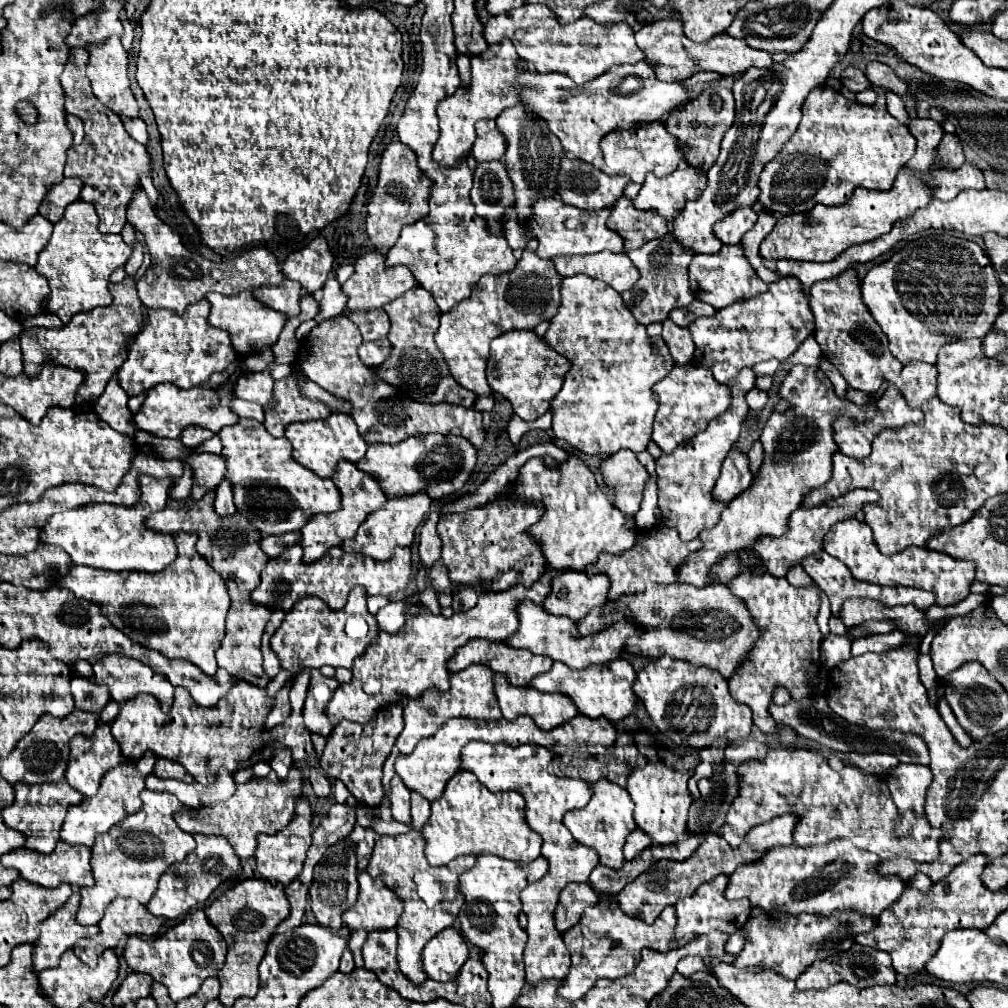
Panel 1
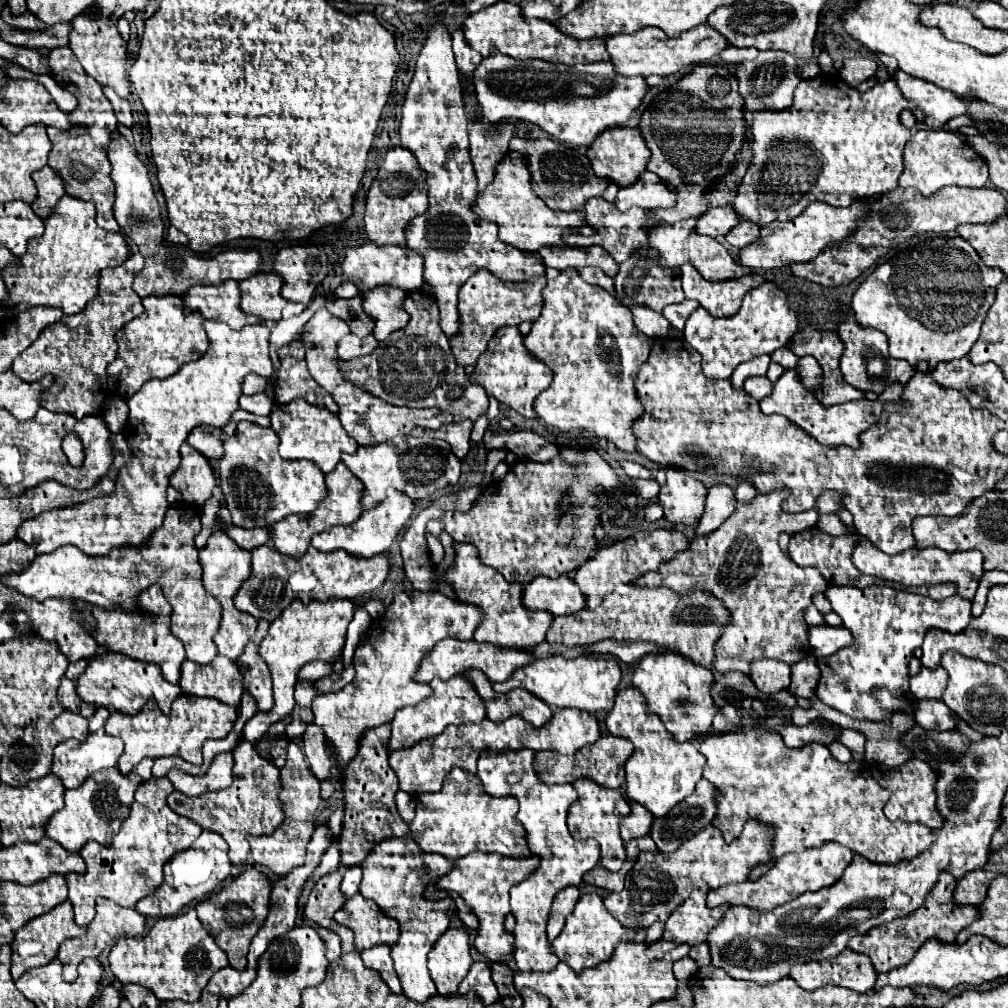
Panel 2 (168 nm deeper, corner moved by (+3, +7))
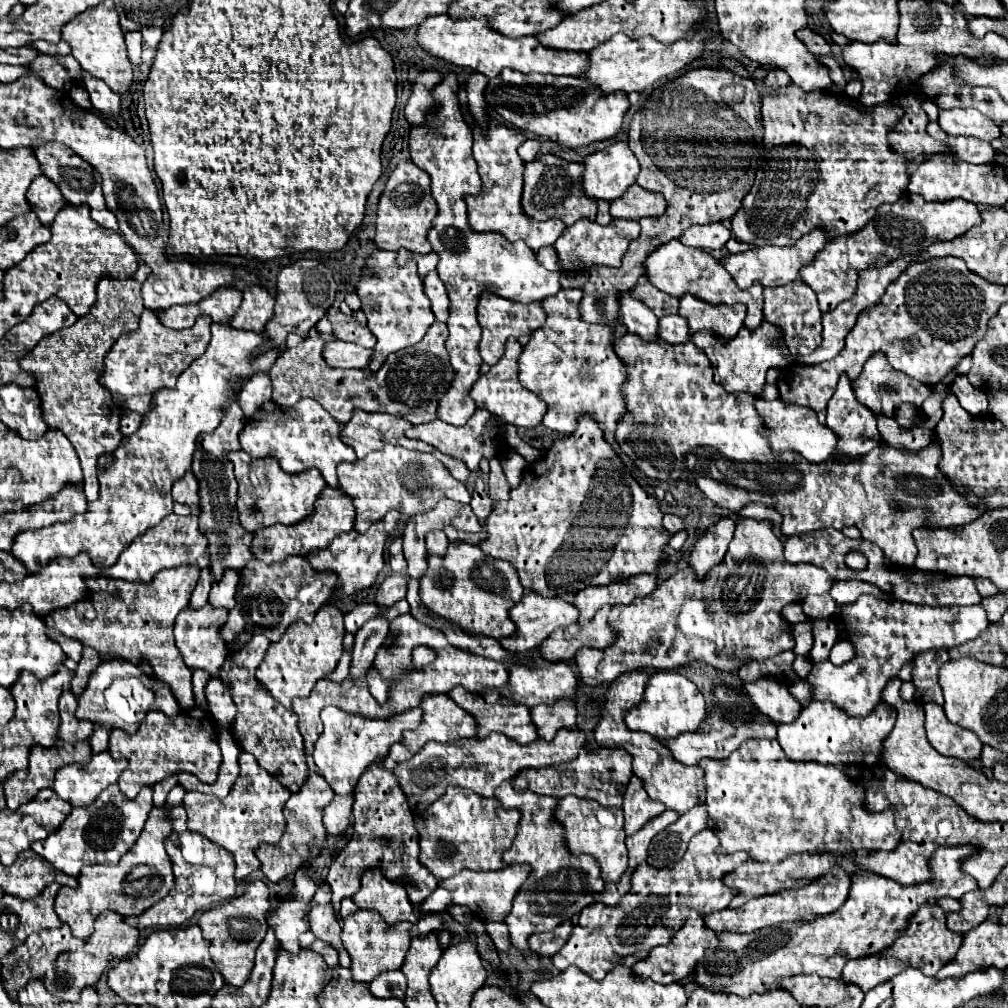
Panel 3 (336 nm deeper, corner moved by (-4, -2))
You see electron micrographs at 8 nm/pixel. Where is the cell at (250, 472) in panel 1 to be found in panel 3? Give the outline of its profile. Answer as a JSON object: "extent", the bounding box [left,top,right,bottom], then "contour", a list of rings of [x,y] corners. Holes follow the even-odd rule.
{"extent":[228,451,326,533],"contour":[[[232,451],[228,459],[234,465],[234,475],[238,481],[238,513],[240,523],[246,531],[254,533],[260,527],[270,527],[276,523],[282,525],[294,525],[306,515],[312,513],[314,501],[318,499],[320,491],[326,487],[320,471],[308,469],[300,475],[288,475],[286,471],[280,471],[280,465],[276,459],[252,459],[246,451]]]}

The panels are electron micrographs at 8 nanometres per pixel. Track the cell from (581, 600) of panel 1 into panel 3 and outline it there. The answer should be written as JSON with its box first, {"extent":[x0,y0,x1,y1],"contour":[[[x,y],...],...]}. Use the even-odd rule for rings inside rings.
{"extent":[500,593,578,653],"contour":[[[528,593],[520,599],[520,603],[516,603],[510,611],[508,611],[510,619],[516,623],[516,631],[512,637],[508,639],[500,639],[502,649],[510,651],[510,653],[524,653],[530,649],[540,647],[540,643],[558,627],[568,627],[574,625],[578,619],[576,607],[570,607],[570,603],[558,599],[558,597],[542,597],[536,593]]]}

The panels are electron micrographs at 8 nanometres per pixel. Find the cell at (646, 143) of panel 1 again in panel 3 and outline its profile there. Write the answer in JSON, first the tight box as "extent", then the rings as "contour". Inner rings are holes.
{"extent":[582,141,640,201],"contour":[[[614,141],[606,149],[586,155],[582,165],[582,191],[598,201],[616,199],[616,195],[622,195],[640,173],[638,159],[624,141]]]}

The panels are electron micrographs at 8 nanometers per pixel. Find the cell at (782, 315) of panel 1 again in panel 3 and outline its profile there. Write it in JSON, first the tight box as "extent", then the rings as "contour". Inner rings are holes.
{"extent":[692,321,788,397],"contour":[[[764,321],[762,327],[758,327],[756,331],[748,331],[746,327],[742,327],[738,331],[738,335],[734,339],[728,341],[726,347],[722,347],[720,343],[716,343],[718,339],[710,333],[710,331],[700,331],[692,337],[692,341],[706,351],[708,359],[712,361],[712,367],[714,367],[714,379],[722,383],[722,387],[730,393],[736,393],[736,391],[744,391],[744,393],[750,393],[754,397],[760,397],[762,395],[762,389],[764,389],[764,377],[766,377],[766,371],[772,369],[772,367],[786,367],[788,365],[788,359],[784,359],[780,355],[780,347],[778,347],[778,341],[780,341],[780,331],[776,327],[772,327],[772,323]]]}

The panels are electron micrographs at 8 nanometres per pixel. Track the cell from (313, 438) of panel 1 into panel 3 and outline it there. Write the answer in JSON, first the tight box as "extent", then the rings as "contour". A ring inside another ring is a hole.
{"extent":[240,399,356,487],"contour":[[[300,399],[294,407],[274,407],[274,411],[268,413],[258,409],[246,419],[240,431],[240,445],[254,459],[264,459],[268,455],[276,457],[286,473],[300,473],[316,467],[330,487],[338,487],[336,465],[342,461],[356,461],[356,453],[340,441],[338,433],[340,423],[332,419],[320,403],[314,399]]]}

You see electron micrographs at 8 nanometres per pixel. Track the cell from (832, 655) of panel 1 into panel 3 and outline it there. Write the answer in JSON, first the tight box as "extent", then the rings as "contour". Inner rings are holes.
{"extent":[780,603,808,623],"contour":[[[790,603],[788,607],[784,607],[782,611],[780,611],[780,615],[784,617],[784,619],[788,619],[790,623],[800,623],[800,621],[808,621],[808,617],[802,613],[802,607],[800,607],[800,603]]]}

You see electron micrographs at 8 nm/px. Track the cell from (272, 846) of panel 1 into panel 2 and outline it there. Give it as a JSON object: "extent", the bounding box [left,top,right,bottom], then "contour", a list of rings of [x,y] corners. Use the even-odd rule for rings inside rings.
{"extent":[249,742,319,876],"contour":[[[289,742],[287,748],[287,762],[281,768],[281,782],[283,782],[283,790],[281,790],[281,808],[285,810],[285,820],[283,824],[269,836],[253,836],[249,838],[251,844],[251,854],[253,860],[257,864],[267,866],[271,872],[285,876],[291,870],[295,870],[297,866],[303,864],[305,860],[305,846],[315,830],[313,818],[315,818],[315,810],[319,806],[319,780],[313,776],[313,772],[309,770],[307,758],[303,754],[303,750],[295,744]]]}

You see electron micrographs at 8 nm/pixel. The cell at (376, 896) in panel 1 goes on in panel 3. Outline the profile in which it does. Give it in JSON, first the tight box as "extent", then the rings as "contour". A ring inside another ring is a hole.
{"extent":[342,909,452,983],"contour":[[[360,909],[352,915],[348,915],[342,921],[342,943],[352,959],[352,965],[350,965],[352,979],[358,983],[372,983],[372,979],[376,979],[380,973],[400,969],[404,963],[406,951],[409,949],[410,939],[431,932],[438,933],[442,951],[450,946],[452,931],[444,925],[444,921],[438,915],[426,914],[417,923],[397,923],[395,925],[384,923],[384,919],[376,911]]]}

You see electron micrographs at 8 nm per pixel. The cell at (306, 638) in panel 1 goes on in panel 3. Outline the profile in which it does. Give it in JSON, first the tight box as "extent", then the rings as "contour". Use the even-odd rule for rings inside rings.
{"extent":[256,605,344,709],"contour":[[[324,605],[314,621],[306,624],[302,621],[290,625],[278,643],[270,643],[264,661],[256,671],[256,681],[284,707],[290,709],[294,697],[308,697],[314,683],[330,675],[342,655],[342,637],[344,637],[344,615],[334,605]]]}

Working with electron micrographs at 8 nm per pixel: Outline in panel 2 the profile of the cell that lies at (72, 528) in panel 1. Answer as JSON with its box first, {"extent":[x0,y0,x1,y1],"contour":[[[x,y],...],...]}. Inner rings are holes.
{"extent":[17,320,271,556],"contour":[[[205,320],[203,326],[209,334],[211,348],[197,362],[189,362],[189,366],[183,366],[171,378],[145,382],[145,386],[127,400],[129,422],[123,434],[129,438],[133,458],[119,470],[115,492],[83,504],[47,510],[21,524],[17,536],[35,546],[37,554],[53,552],[67,544],[77,546],[89,556],[105,556],[115,548],[141,550],[165,518],[169,508],[169,478],[179,468],[179,446],[189,432],[201,424],[223,428],[239,408],[237,400],[241,396],[243,378],[249,372],[271,376],[269,328],[265,324],[231,330],[221,322]]]}

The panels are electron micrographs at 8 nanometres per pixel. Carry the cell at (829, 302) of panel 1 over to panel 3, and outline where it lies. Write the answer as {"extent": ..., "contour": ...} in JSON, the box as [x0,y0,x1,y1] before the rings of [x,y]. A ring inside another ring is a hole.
{"extent":[852,353,930,417],"contour":[[[880,353],[872,355],[872,359],[864,365],[860,377],[856,379],[856,383],[854,383],[852,387],[854,387],[856,399],[858,399],[862,405],[866,405],[866,407],[874,413],[874,417],[878,417],[878,415],[894,417],[894,413],[898,411],[898,407],[900,407],[902,403],[914,405],[916,411],[920,413],[920,411],[922,411],[922,401],[930,395],[930,391],[928,391],[928,387],[926,387],[924,383],[920,383],[920,381],[916,381],[916,379],[908,379],[908,375],[896,371],[896,369],[884,359],[884,355],[880,355]]]}

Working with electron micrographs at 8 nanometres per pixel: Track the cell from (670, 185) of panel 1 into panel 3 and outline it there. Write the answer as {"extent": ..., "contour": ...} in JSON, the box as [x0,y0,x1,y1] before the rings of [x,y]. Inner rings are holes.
{"extent":[610,183,666,219],"contour":[[[636,183],[628,187],[628,191],[622,197],[610,201],[610,215],[614,219],[640,219],[646,215],[654,217],[654,215],[662,215],[664,211],[666,211],[666,203],[662,195],[648,193]]]}

